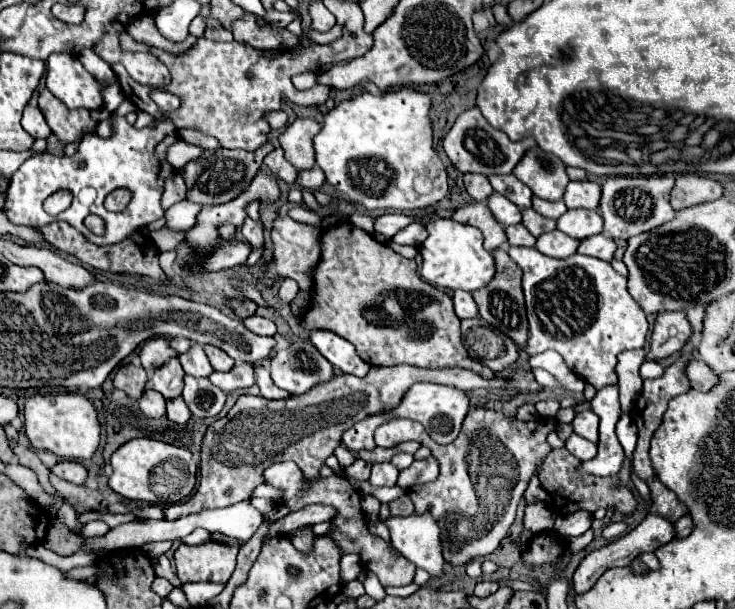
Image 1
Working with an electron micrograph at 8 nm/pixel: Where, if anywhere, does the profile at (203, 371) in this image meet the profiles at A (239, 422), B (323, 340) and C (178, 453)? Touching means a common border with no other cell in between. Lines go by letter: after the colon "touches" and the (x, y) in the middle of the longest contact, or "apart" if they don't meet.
A: apart
B: apart
C: apart

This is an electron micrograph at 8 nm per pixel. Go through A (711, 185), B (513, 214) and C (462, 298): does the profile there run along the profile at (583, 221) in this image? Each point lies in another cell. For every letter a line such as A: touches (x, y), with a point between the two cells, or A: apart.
A: apart
B: apart
C: apart

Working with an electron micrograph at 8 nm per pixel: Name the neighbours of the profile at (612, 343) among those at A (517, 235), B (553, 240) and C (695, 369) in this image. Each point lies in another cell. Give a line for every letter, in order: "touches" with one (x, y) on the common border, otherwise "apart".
A: touches (521, 246)
B: touches (553, 257)
C: apart

